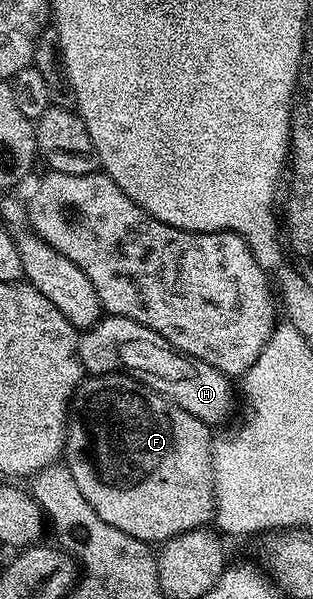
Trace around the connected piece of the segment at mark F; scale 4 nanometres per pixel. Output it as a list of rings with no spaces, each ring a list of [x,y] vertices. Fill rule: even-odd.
[[[95,375],[86,378],[73,397],[65,425],[63,459],[75,485],[79,485],[79,493],[87,497],[91,509],[95,509],[107,525],[115,525],[115,529],[123,529],[123,533],[144,543],[160,545],[179,533],[204,527],[214,518],[215,439],[209,436],[209,431],[210,424],[191,417],[187,409],[164,399],[130,375]]]

